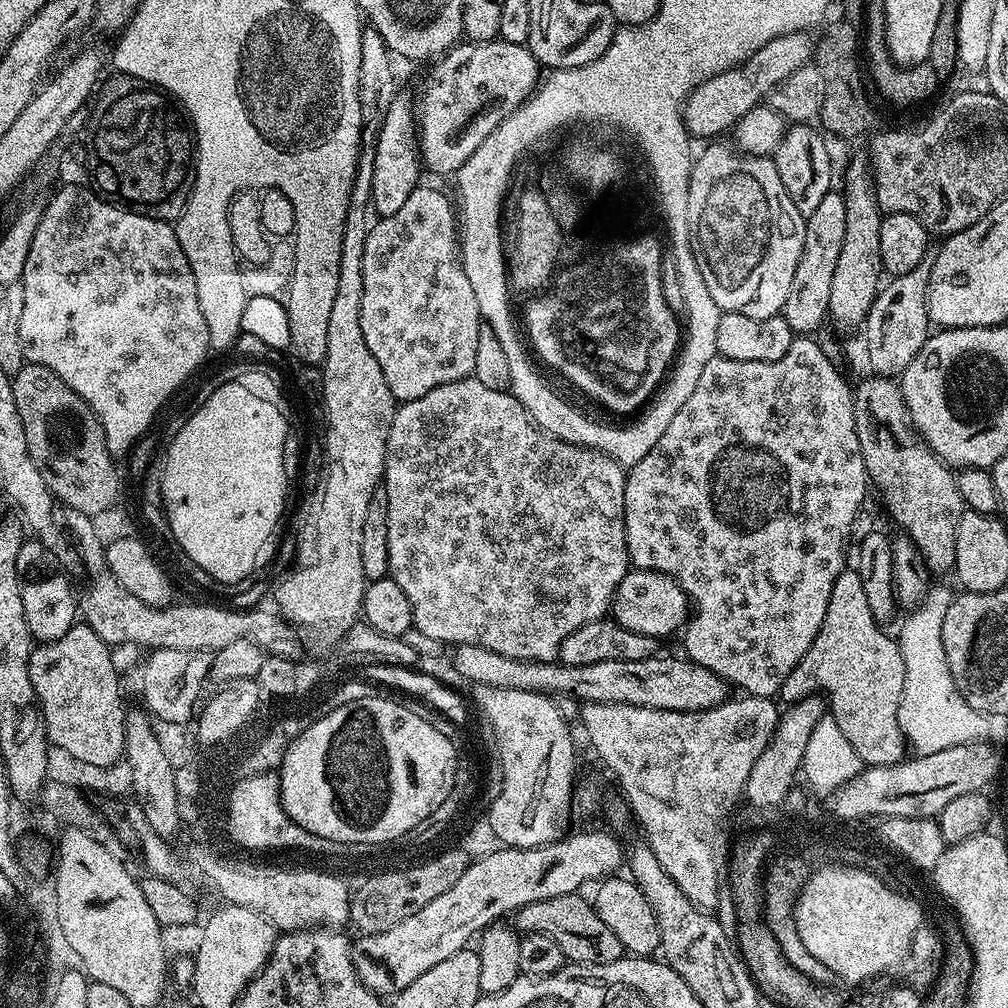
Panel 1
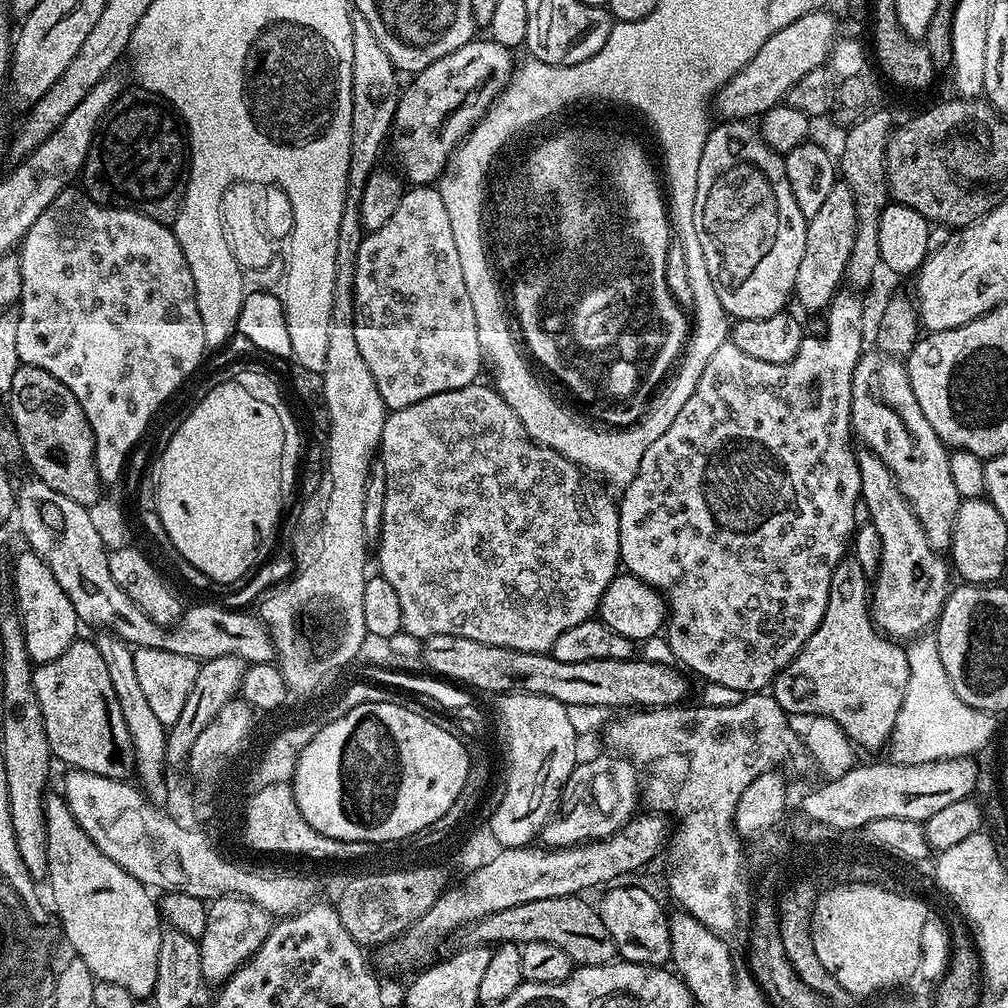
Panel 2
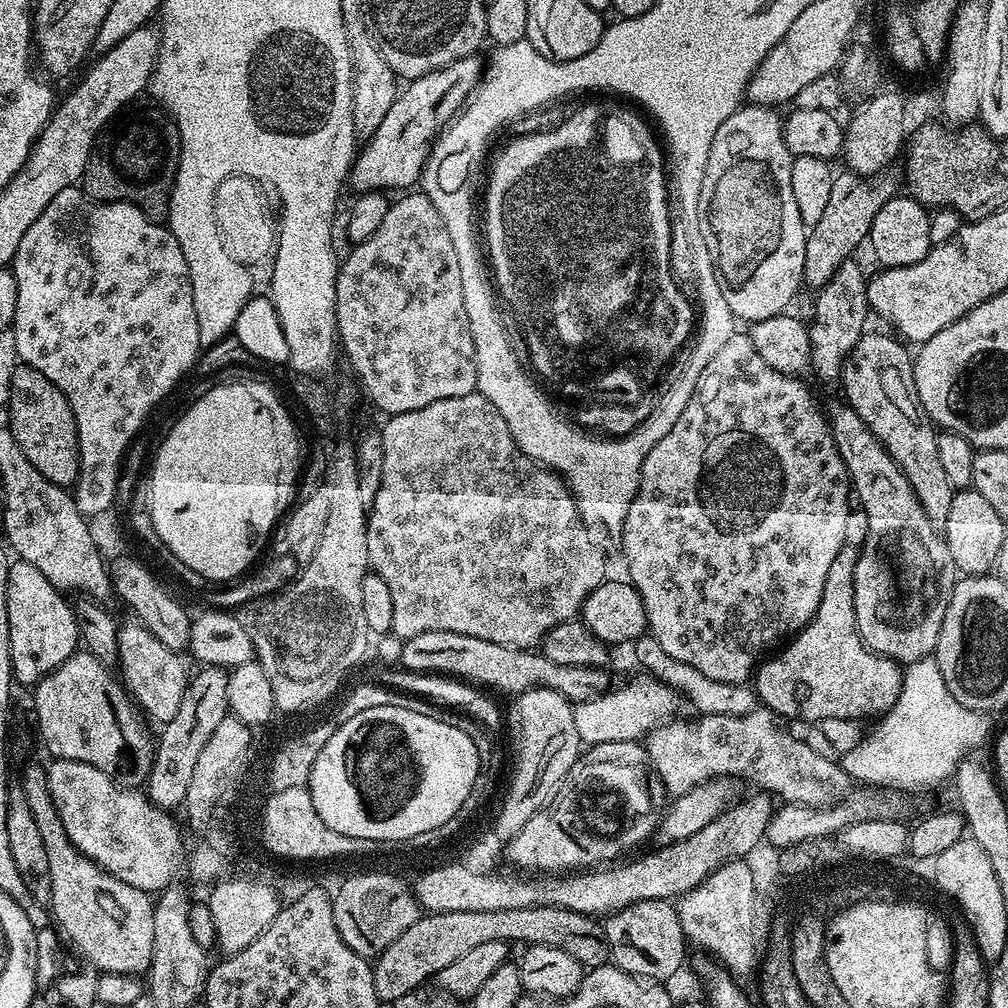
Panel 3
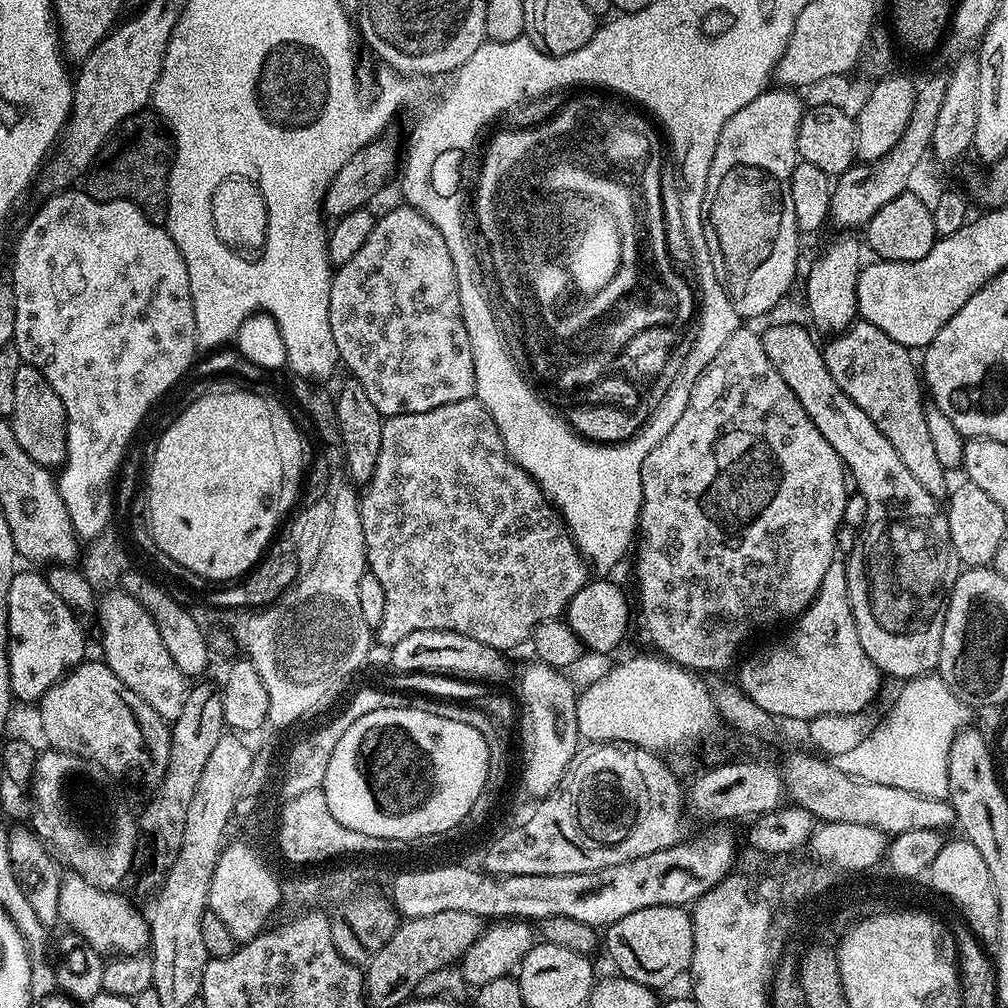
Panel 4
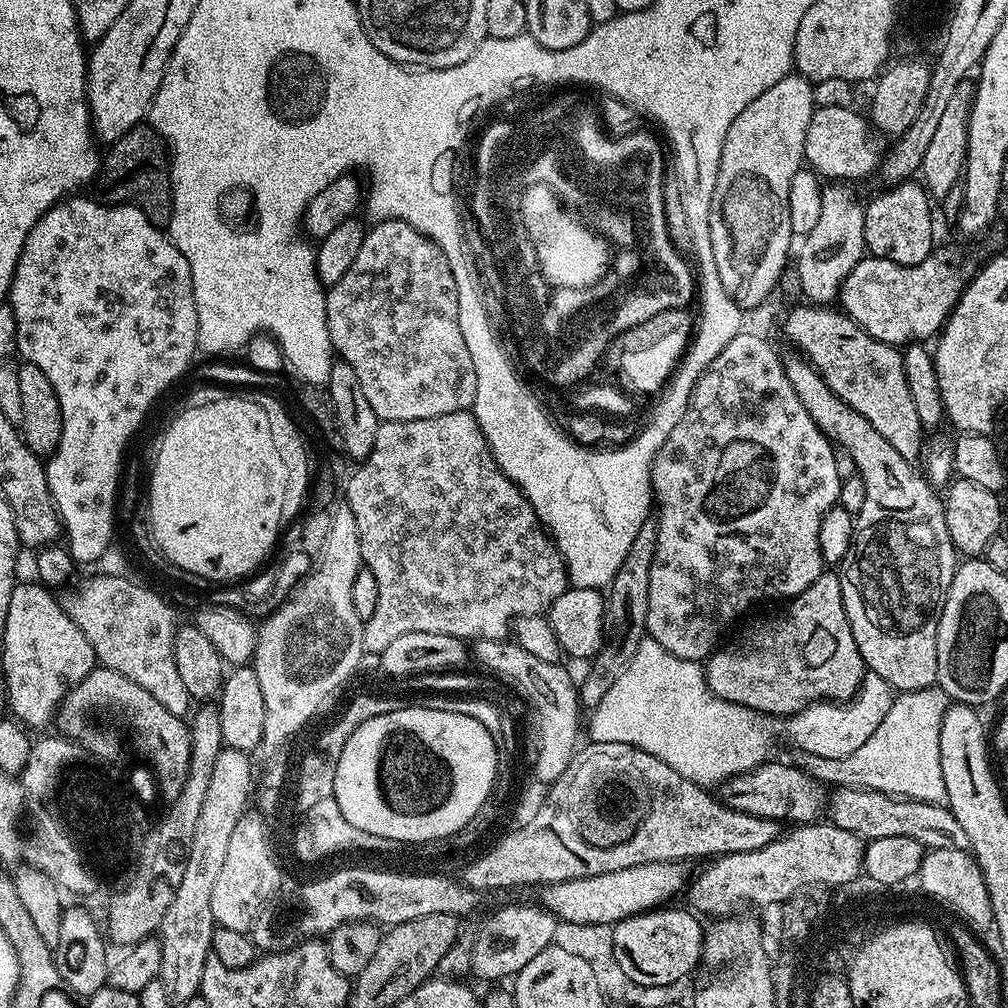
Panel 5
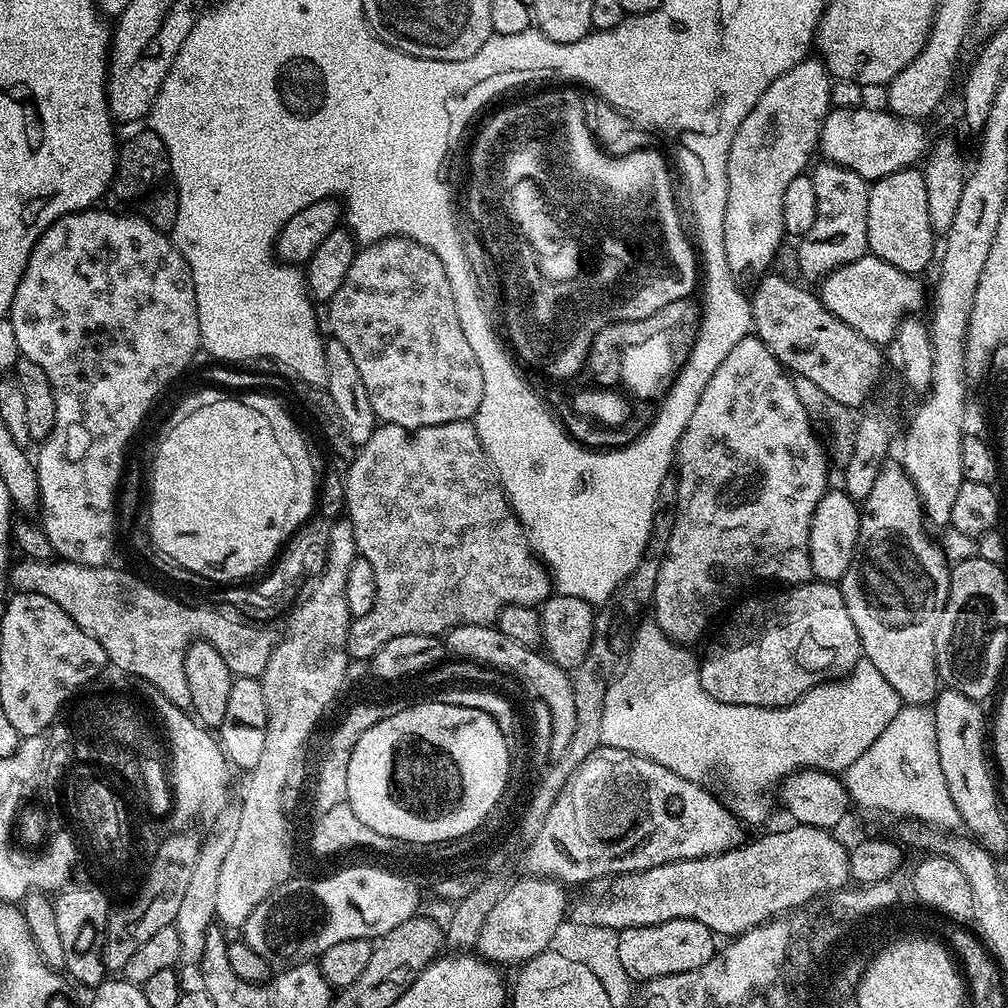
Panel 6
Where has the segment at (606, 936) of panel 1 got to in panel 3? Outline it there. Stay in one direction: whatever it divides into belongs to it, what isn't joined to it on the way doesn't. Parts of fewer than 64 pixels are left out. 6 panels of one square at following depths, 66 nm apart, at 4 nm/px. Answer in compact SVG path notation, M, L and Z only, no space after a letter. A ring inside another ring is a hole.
M522 906L522 910L458 910L457 912L434 912L421 915L420 919L410 926L386 950L374 960L374 986L381 1002L391 1002L402 995L410 994L431 978L439 977L450 962L458 962L468 951L482 946L482 942L513 942L517 940L520 946L529 944L545 944L554 946L558 950L566 950L570 958L583 964L585 969L591 970L609 963L612 951L610 942L606 938L606 930L599 919L587 916L574 910L559 908L558 906Z

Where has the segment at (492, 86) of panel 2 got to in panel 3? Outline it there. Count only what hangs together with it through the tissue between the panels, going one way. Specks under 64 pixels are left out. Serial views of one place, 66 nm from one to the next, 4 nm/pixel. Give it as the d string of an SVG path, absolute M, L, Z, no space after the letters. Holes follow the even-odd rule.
M476 54L458 58L444 68L407 81L397 91L394 106L390 106L386 118L382 118L382 126L367 139L368 145L357 151L348 169L346 184L353 188L353 193L384 192L388 188L408 190L420 184L434 141L456 119L482 79L480 58Z

